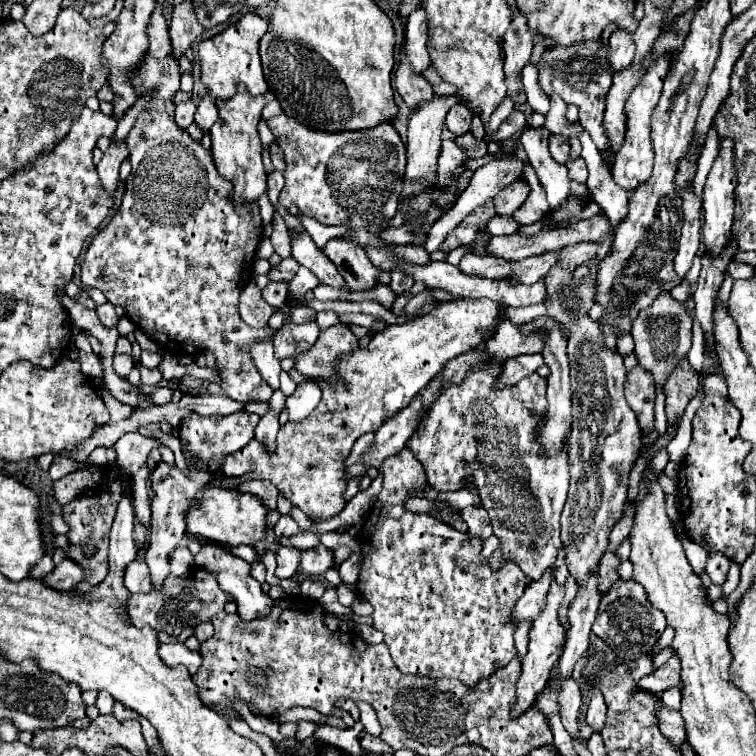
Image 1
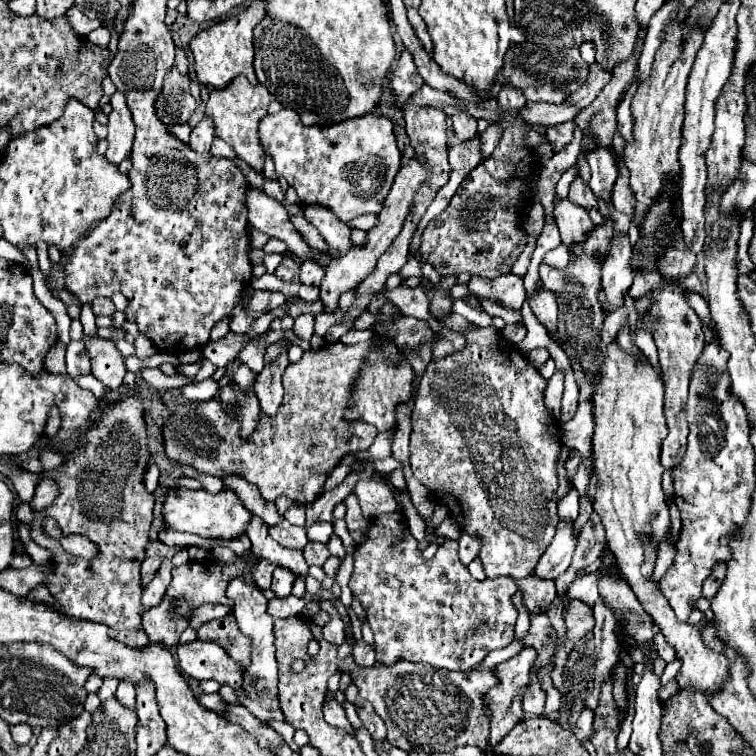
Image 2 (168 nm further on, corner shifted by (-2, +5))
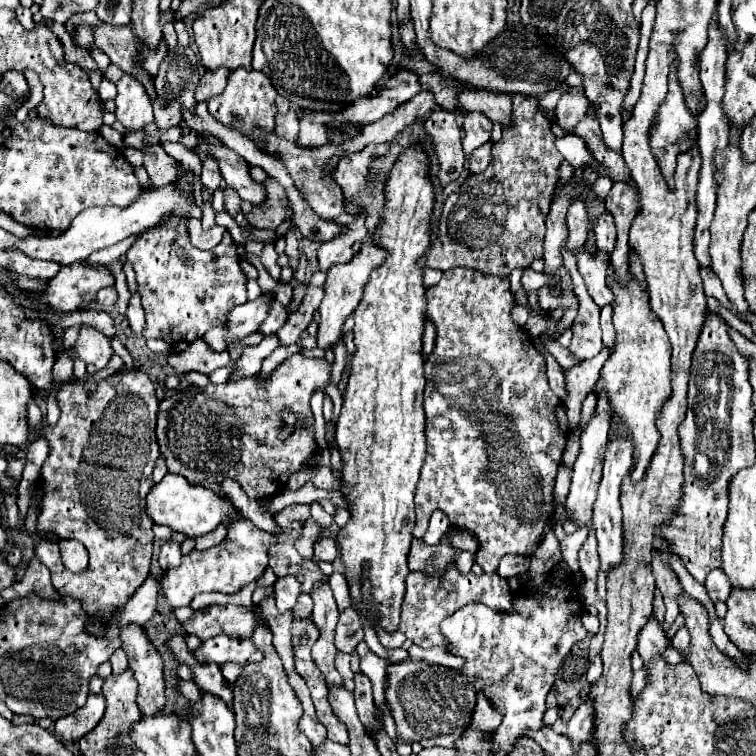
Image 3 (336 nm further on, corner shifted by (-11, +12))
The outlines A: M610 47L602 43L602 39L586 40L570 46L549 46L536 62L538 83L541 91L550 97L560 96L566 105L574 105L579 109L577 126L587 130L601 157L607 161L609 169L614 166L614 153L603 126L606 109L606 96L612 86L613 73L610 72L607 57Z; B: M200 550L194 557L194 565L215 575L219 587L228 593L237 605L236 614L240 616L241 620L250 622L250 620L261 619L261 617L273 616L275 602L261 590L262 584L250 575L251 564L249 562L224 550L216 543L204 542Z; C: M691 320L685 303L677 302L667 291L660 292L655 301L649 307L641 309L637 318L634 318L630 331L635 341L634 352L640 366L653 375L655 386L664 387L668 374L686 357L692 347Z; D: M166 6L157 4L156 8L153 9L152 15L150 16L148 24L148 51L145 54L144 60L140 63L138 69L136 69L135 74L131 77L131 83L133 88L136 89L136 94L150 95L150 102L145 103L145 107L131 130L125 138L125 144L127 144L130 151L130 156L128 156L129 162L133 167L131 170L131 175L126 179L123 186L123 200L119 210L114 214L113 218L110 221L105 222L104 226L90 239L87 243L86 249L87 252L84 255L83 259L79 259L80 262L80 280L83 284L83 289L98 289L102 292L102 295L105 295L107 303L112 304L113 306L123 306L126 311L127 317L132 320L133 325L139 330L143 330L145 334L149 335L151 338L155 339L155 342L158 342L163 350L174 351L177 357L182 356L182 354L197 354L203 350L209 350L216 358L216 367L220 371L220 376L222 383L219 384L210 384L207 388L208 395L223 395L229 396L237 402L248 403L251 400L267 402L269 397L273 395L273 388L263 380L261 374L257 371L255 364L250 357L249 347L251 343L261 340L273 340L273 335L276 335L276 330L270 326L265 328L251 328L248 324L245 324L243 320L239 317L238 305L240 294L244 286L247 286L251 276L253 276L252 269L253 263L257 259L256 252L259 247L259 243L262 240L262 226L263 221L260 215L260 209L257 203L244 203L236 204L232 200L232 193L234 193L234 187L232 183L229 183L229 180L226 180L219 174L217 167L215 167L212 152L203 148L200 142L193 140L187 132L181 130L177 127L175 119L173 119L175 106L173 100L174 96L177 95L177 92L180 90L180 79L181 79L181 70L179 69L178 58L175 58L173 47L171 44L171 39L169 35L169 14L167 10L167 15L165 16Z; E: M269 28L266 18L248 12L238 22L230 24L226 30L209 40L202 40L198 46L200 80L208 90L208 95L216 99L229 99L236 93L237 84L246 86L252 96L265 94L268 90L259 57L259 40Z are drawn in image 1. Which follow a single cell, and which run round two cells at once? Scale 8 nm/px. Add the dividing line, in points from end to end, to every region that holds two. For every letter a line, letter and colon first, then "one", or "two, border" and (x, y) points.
A: one
B: one
C: one
D: one
E: one

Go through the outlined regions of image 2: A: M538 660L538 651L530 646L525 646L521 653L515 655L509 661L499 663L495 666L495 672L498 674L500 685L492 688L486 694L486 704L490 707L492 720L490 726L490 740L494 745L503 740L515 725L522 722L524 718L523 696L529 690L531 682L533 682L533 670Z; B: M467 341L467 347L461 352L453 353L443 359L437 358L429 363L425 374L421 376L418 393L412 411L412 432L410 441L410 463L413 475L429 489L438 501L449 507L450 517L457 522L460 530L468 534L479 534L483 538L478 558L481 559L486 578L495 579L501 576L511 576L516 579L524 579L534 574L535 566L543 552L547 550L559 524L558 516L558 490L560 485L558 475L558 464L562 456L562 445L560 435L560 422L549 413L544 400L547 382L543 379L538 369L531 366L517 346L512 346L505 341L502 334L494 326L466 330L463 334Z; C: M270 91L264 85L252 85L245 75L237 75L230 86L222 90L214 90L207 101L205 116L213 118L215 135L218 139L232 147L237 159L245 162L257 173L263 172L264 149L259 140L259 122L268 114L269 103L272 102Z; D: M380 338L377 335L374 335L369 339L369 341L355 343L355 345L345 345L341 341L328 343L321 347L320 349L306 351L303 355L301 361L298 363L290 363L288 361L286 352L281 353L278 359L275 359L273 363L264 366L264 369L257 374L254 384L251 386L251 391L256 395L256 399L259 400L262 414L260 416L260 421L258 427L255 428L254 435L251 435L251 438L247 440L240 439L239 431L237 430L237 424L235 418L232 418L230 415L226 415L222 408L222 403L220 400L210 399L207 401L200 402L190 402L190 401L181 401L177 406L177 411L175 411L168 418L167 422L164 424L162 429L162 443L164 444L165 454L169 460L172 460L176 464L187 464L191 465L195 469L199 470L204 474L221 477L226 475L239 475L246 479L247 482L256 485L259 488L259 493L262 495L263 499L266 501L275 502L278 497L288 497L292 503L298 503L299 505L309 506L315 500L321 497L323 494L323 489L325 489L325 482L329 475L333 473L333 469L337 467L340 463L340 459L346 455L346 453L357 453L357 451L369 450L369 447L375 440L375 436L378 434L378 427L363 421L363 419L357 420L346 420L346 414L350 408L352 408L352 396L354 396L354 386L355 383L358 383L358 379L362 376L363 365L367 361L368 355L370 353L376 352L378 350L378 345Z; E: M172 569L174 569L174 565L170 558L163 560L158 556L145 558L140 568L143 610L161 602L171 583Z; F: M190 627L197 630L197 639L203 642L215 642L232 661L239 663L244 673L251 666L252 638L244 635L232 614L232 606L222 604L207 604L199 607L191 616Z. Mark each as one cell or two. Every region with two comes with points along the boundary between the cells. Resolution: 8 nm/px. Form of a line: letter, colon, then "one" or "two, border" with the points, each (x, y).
A: one
B: one
C: one
D: two, border (290, 364), (282, 371), (281, 381), (284, 395), (277, 414), (272, 418), (261, 415)
E: two, border (162, 560), (152, 578), (142, 586)
F: two, border (231, 612), (222, 617), (208, 620), (198, 630)

